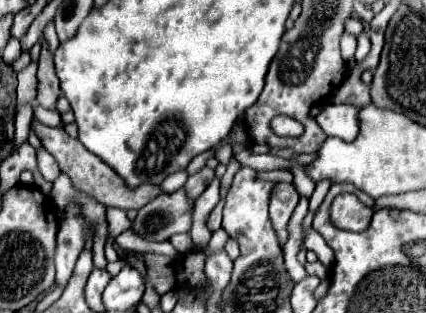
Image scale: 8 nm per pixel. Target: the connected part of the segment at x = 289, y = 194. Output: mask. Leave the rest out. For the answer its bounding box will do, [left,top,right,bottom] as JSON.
[269,184,299,246]

